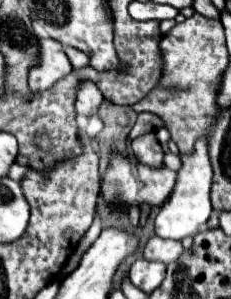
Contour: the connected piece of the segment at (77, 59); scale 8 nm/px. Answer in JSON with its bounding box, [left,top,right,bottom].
[65,47,89,69]

